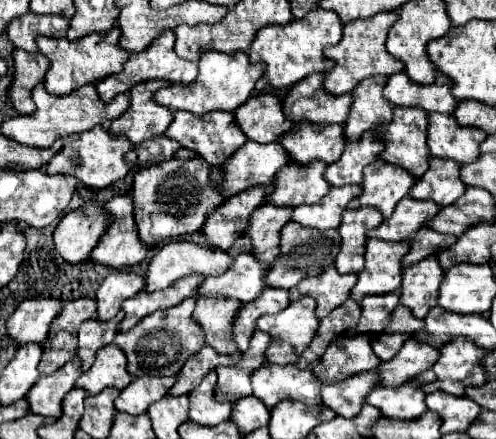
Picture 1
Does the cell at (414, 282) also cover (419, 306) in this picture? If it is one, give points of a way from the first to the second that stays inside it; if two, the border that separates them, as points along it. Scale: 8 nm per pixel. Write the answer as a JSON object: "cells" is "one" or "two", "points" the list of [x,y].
{"cells":"one","points":[[419,294]]}

